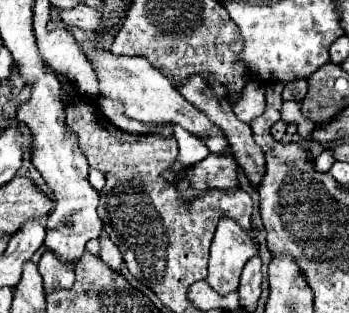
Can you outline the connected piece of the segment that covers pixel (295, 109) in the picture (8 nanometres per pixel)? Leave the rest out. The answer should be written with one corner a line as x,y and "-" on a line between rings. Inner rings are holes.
285,101
281,107
281,119
285,123
295,123
299,127
301,141
313,141
311,137
311,119
301,111
301,103

